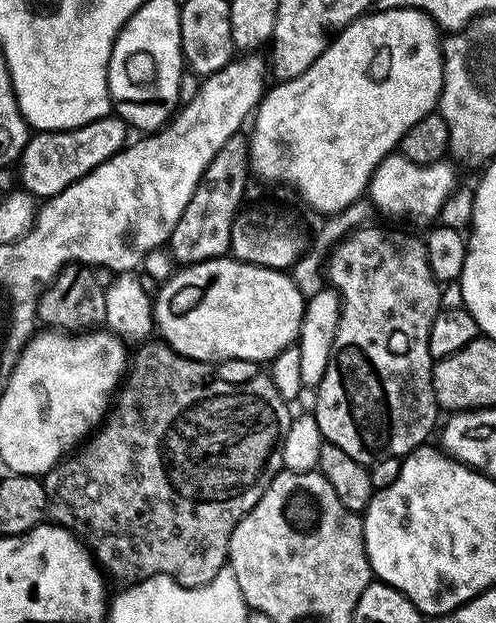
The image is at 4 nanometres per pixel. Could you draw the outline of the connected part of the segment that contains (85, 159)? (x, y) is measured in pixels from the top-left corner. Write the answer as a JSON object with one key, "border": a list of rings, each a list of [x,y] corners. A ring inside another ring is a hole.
{"border":[[[116,114],[105,116],[82,128],[72,128],[70,132],[37,132],[30,135],[19,161],[20,187],[35,198],[48,198],[59,194],[125,147],[130,139],[129,135],[131,136],[130,129]]]}

